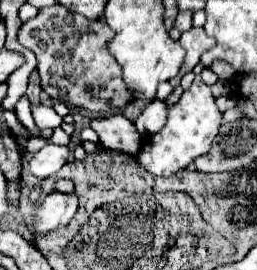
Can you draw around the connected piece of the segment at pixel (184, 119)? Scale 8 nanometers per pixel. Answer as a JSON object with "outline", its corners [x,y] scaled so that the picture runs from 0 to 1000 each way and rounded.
{"outline":[[[763,281],[747,319],[708,348],[708,363],[654,400],[646,467],[615,496],[576,504],[560,519],[529,593],[584,644],[661,652],[669,637],[693,637],[732,607],[747,607],[755,585],[809,563],[848,474],[856,474],[856,407],[833,385],[817,326],[786,304],[778,281]]]}

